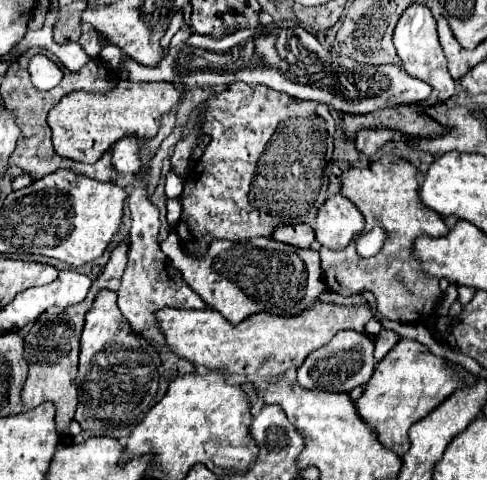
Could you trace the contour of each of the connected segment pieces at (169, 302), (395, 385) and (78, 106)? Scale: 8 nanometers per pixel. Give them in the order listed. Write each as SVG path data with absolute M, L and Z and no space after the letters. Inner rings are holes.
M133 180L129 194L129 210L131 210L131 244L129 244L129 262L125 274L121 278L121 286L117 290L117 304L123 316L129 320L131 328L141 332L147 338L153 338L157 344L165 346L161 332L157 332L157 322L153 322L153 310L161 308L207 308L207 304L185 284L183 276L171 266L169 258L161 252L157 236L159 236L159 210L147 198L147 182Z
M401 338L397 348L389 352L375 368L371 380L365 384L361 398L355 402L357 414L373 428L377 440L393 450L398 456L409 450L409 428L417 420L433 412L443 400L447 400L455 390L461 388L461 376L455 374L447 360L431 354L417 340Z
M119 80L111 92L71 92L49 112L47 124L51 128L53 148L61 158L69 158L83 164L97 162L117 140L133 136L147 140L155 136L161 116L179 104L181 92L175 84L133 84Z

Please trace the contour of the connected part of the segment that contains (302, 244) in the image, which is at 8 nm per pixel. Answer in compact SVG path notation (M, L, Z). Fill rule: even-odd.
M295 224L295 226L281 226L275 230L273 238L297 248L309 248L311 242L315 240L315 232L309 224Z

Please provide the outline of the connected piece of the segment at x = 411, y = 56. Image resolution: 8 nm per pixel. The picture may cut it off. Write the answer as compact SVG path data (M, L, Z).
M413 4L403 12L403 16L399 18L399 24L395 28L393 42L395 42L399 58L403 60L405 72L409 72L411 76L417 76L419 80L425 80L427 84L431 84L437 90L437 96L439 96L441 102L455 94L455 80L447 72L447 58L441 52L441 44L437 40L437 24L435 24L427 6Z

